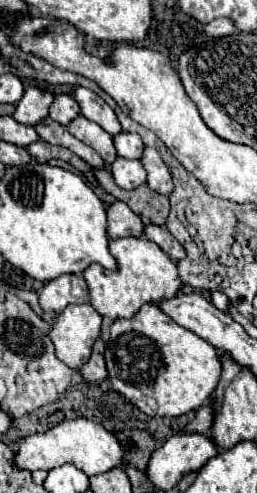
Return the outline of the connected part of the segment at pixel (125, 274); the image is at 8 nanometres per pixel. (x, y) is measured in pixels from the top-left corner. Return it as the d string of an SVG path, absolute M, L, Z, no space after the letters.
M119 238L111 240L109 248L119 264L117 272L105 270L99 264L91 264L83 272L83 278L89 286L91 306L101 316L107 316L111 320L129 320L137 314L137 310L141 310L143 304L177 298L177 294L183 292L185 282L181 282L175 262L155 242L149 242L147 238Z

